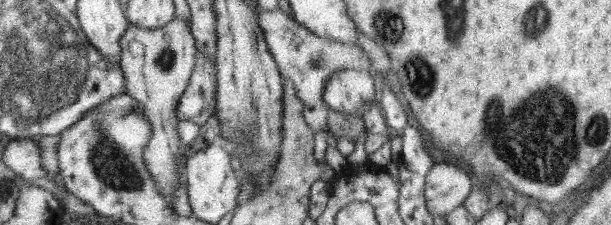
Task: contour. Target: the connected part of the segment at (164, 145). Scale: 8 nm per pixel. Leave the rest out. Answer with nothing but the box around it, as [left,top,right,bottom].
[121,16,198,208]

